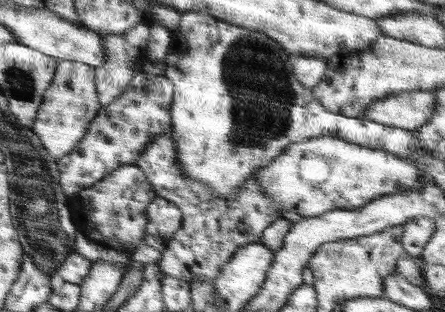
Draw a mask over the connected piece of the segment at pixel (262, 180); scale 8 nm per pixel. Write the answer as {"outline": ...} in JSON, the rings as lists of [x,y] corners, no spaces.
{"outline":[[[330,136],[310,138],[309,140],[288,145],[282,155],[276,156],[275,160],[272,160],[267,166],[261,166],[255,177],[257,177],[259,185],[263,187],[265,195],[267,195],[267,197],[269,197],[275,205],[279,205],[279,207],[285,209],[285,211],[295,211],[298,215],[301,215],[302,218],[314,217],[320,215],[321,213],[332,211],[333,209],[356,209],[362,207],[365,203],[368,203],[370,200],[373,200],[378,196],[392,195],[396,192],[402,193],[418,191],[421,188],[419,181],[417,181],[419,178],[419,170],[414,163],[410,162],[410,160],[406,160],[405,158],[393,155],[392,153],[387,153],[386,151],[382,151],[380,149],[371,149],[370,146],[361,146],[355,144],[354,142],[349,142],[348,140]]]}

